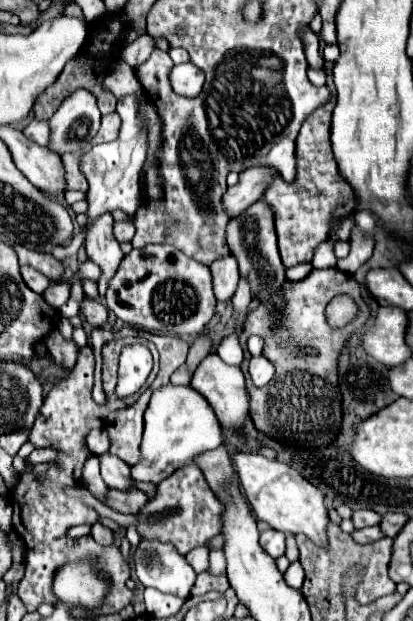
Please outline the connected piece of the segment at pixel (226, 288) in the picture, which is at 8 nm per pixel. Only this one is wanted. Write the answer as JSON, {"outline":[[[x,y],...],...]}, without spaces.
{"outline":[[[230,254],[230,256],[222,256],[222,258],[214,260],[210,264],[210,272],[212,272],[216,298],[218,300],[230,300],[234,296],[238,280],[240,280],[236,258]]]}

